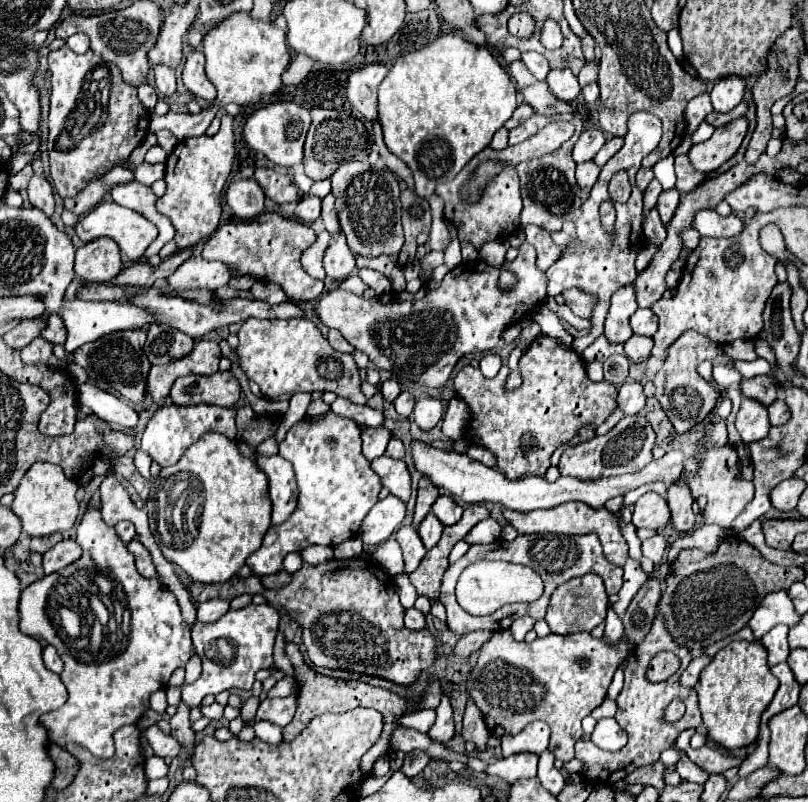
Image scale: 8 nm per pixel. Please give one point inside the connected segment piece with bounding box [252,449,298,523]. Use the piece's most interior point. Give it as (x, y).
(283, 491)

